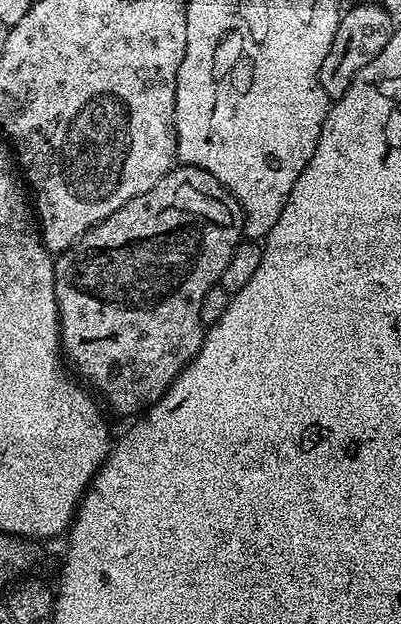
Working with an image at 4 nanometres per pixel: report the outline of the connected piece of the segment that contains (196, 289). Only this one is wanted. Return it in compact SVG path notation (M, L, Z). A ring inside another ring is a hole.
M174 165L169 173L162 176L159 184L155 184L155 188L147 188L147 192L143 192L143 196L135 196L130 202L123 204L123 208L111 212L111 216L107 216L107 220L103 220L95 228L87 231L70 250L62 250L56 255L53 263L55 300L61 317L61 348L68 365L102 399L105 397L119 413L140 415L142 411L165 395L170 384L177 379L178 374L199 352L201 343L205 341L206 332L206 327L201 325L203 296L207 296L210 288L220 283L223 268L227 268L227 260L231 260L235 248L242 240L243 211L241 205L237 203L236 196L226 186L219 184L219 180L215 180L215 176L211 176L211 172L198 166Z

